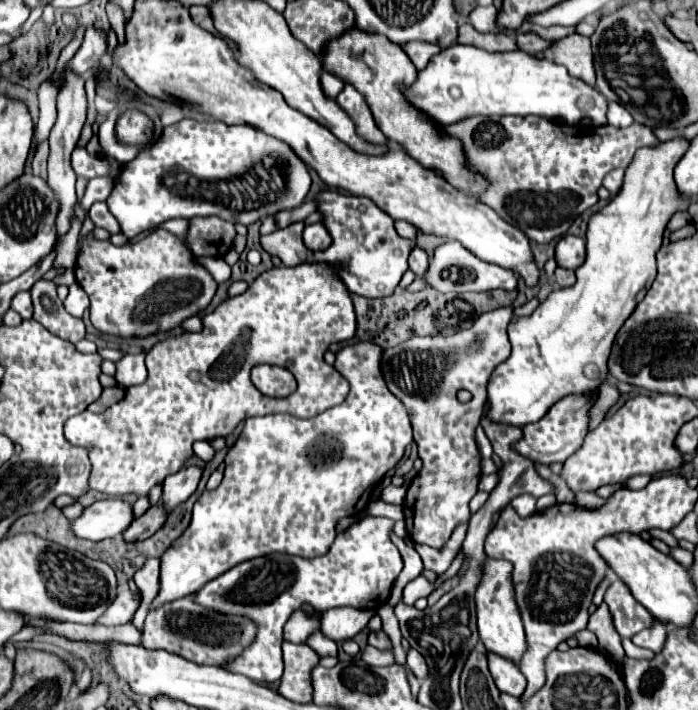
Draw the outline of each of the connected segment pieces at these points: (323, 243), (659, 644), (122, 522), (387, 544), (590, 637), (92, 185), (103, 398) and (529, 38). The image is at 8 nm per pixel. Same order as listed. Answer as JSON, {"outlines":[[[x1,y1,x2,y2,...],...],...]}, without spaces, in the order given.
{"outlines":[[[323,222,317,224,309,224,303,232,303,240,307,244,309,250,325,250,331,246,331,234,327,232,327,228,323,226]],[[653,618,653,626,641,630,637,636,633,636,633,642,641,648,649,648,653,652,659,652,663,648,665,638,667,638,667,622]],[[121,498,99,500,71,522,73,532,87,540,105,540,123,534,133,522,133,504]],[[365,516,357,522,353,522,347,530,339,532,333,546,329,548,329,552,325,556,319,558,299,558,299,556,289,556,289,554,281,554,281,552,273,552,267,556,259,556,253,560,247,560,243,564,233,566,231,570,227,570,225,574,213,578,211,582,207,582,199,592,195,602,199,602,201,606,219,610,223,614,235,614,235,616,247,616,251,620,257,622,259,632,255,642,233,662,225,664,227,670,231,672,239,672,255,682,277,682,281,680,283,674,283,658,281,658,281,644,283,644,283,626,289,620,289,616,301,608,305,602,309,602,315,610,325,612,329,608,343,608,343,606,351,606,351,608,369,608,369,610,377,610,381,608,391,594,391,586,395,582,395,578,399,576,399,572,403,570,403,562,401,562,401,554,397,550,397,546,389,540,389,532,393,530,391,520,387,518,371,518]],[[588,629,576,633,574,636,578,640,578,646,586,648,588,648,588,646,593,648,596,648,598,646,597,637]],[[96,177,91,179,85,189,84,195,80,201,80,207,82,210,89,210,94,202,103,201,103,195,105,189,105,201,110,196,111,191,114,186,114,180,112,179,109,182,105,177]],[[117,386,117,388,105,388,103,394,101,394,93,404,87,406,87,410,89,410,89,412,105,412,109,406,121,402,123,396,125,396,125,390,119,388,119,386]],[[519,32,517,34,517,38,515,38,515,42,517,42,517,48,519,50,523,50,523,52,527,52,527,54,537,54,537,52,543,52,543,50,547,50,553,42,547,42,547,40,543,40,543,38,539,38,537,34,523,34,523,32]]]}

